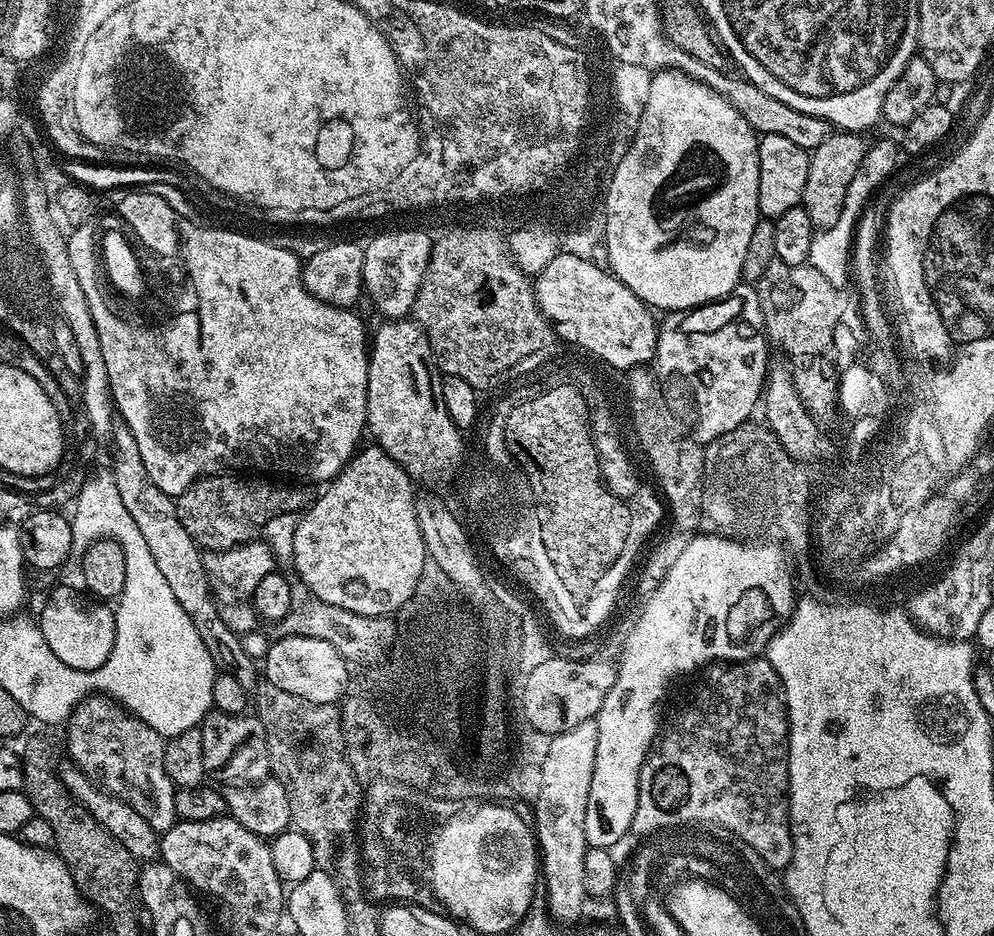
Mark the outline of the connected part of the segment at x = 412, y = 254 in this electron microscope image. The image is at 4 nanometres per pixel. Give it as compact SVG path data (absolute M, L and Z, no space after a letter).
M384 232L372 241L364 244L364 292L372 299L372 304L381 312L381 317L398 320L411 313L418 286L422 286L422 278L426 274L426 266L430 262L433 237L424 232Z

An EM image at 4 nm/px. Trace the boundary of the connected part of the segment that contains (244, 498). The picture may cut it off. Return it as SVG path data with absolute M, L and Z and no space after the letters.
M236 474L206 476L175 497L178 518L186 534L204 550L239 549L255 541L272 518L282 514L300 514L314 499L311 487L295 488L295 483L271 484L268 478L239 480Z

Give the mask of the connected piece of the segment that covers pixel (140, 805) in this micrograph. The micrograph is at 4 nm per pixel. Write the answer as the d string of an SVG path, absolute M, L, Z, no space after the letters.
M93 694L87 696L66 721L71 763L82 769L93 782L111 796L129 804L159 834L177 824L174 810L176 785L170 782L164 765L165 737L146 726L114 700Z

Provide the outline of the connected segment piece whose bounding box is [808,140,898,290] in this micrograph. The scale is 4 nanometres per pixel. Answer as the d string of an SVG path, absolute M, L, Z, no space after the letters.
M880 140L877 144L873 143L869 147L868 152L864 156L864 163L858 170L858 174L854 174L854 182L850 182L850 190L846 194L846 202L842 210L842 218L838 218L838 222L834 222L834 226L817 231L814 242L810 242L810 258L808 263L814 270L818 270L818 274L822 274L822 278L826 278L826 282L830 282L838 290L843 289L843 284L850 280L850 265L853 263L853 241L854 233L857 229L857 223L862 215L862 209L865 207L864 199L891 174L896 168L896 148L898 152L898 144L892 140Z

